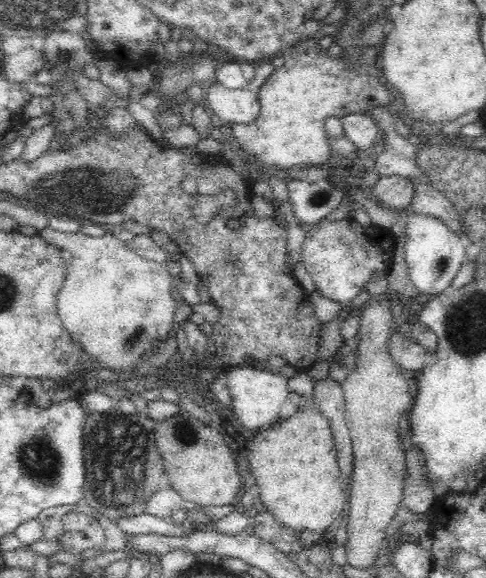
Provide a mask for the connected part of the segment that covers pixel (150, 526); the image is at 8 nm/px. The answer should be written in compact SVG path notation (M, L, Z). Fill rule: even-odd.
M146 511L134 516L122 516L112 521L124 533L129 534L168 534L170 536L184 536L194 530L200 528L189 527L188 525L177 526L172 523L172 520L167 521L161 518L156 518Z

